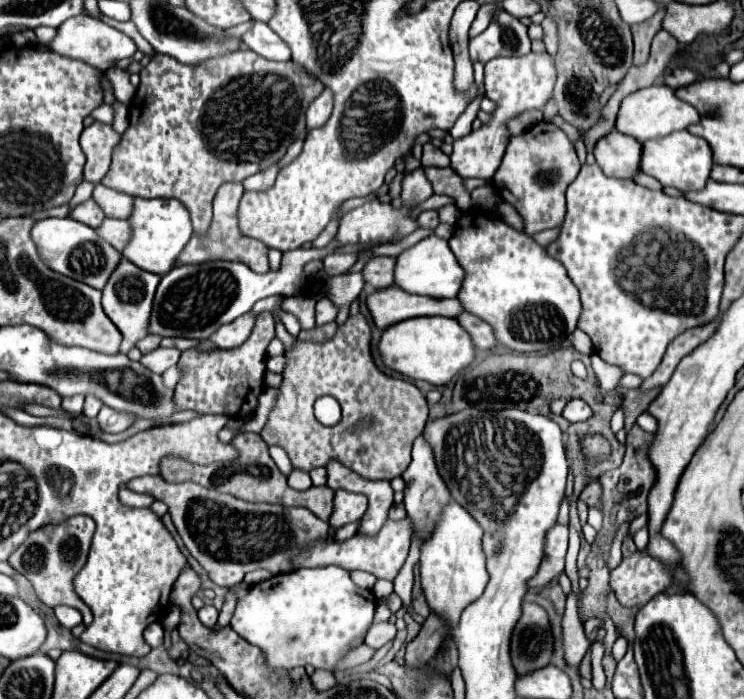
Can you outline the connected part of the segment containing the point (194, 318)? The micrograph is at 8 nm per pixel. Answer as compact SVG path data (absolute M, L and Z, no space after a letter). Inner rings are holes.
M333 239L323 249L299 248L282 255L282 267L270 273L252 273L250 267L236 261L208 261L200 265L180 265L166 273L156 289L148 333L160 337L190 337L208 339L220 325L232 323L236 317L248 313L252 305L270 295L300 295L308 287L308 277L302 267L312 260L323 260L340 247Z

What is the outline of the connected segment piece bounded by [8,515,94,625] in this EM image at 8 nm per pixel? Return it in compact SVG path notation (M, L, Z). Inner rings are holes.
M76 515L58 525L46 525L46 527L32 531L28 535L28 539L8 559L8 563L32 583L32 587L42 603L46 603L48 607L70 605L70 607L78 609L84 617L84 625L92 623L92 611L74 593L72 581L86 563L92 535L94 535L94 521L86 515Z

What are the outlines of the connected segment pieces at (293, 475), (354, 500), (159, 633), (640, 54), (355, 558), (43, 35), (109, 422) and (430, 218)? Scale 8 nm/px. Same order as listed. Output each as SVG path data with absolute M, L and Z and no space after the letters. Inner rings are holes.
M294 467L288 475L288 485L292 489L308 489L308 487L312 487L312 481L310 481L310 475L306 471L300 471Z
M336 491L334 495L334 511L332 517L328 519L332 529L340 529L348 523L358 521L368 507L368 501L364 495L358 493L346 493L346 491Z
M150 623L146 629L144 629L144 639L146 643L154 649L154 647L160 647L164 643L164 629L160 623Z
M658 11L652 19L634 25L632 27L632 37L634 37L634 65L644 65L650 55L650 41L652 37L662 29L662 17L664 11Z
M388 519L382 527L382 531L378 533L378 537L362 537L362 535L354 535L352 539L338 543L338 541L330 541L330 539L322 539L316 541L314 545L310 545L308 549L302 551L300 557L294 559L294 565L298 567L322 567L322 565L338 565L346 571L352 569L360 569L360 571L368 571L374 577L382 577L382 579L394 579L396 573L402 569L406 557L408 557L408 549L410 549L410 521L402 519L402 521L392 521Z
M38 27L34 33L36 33L38 43L40 45L44 43L44 47L48 47L52 43L52 37L56 37L56 29L54 27Z
M102 407L102 411L98 413L96 421L98 421L100 429L106 431L106 433L122 433L134 423L134 419L130 415L118 413L118 411L110 409L110 407Z
M422 211L420 215L418 215L418 223L420 223L420 227L438 227L438 223L440 223L440 219L438 219L438 211Z

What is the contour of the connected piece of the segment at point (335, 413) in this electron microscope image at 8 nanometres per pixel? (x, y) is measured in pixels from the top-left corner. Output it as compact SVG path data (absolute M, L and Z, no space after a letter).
M322 396L314 403L314 414L322 425L336 425L341 420L341 407L333 397Z

